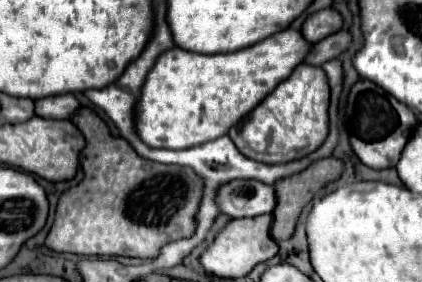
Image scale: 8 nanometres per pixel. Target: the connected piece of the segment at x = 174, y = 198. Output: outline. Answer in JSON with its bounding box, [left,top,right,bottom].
[45,108,201,258]

